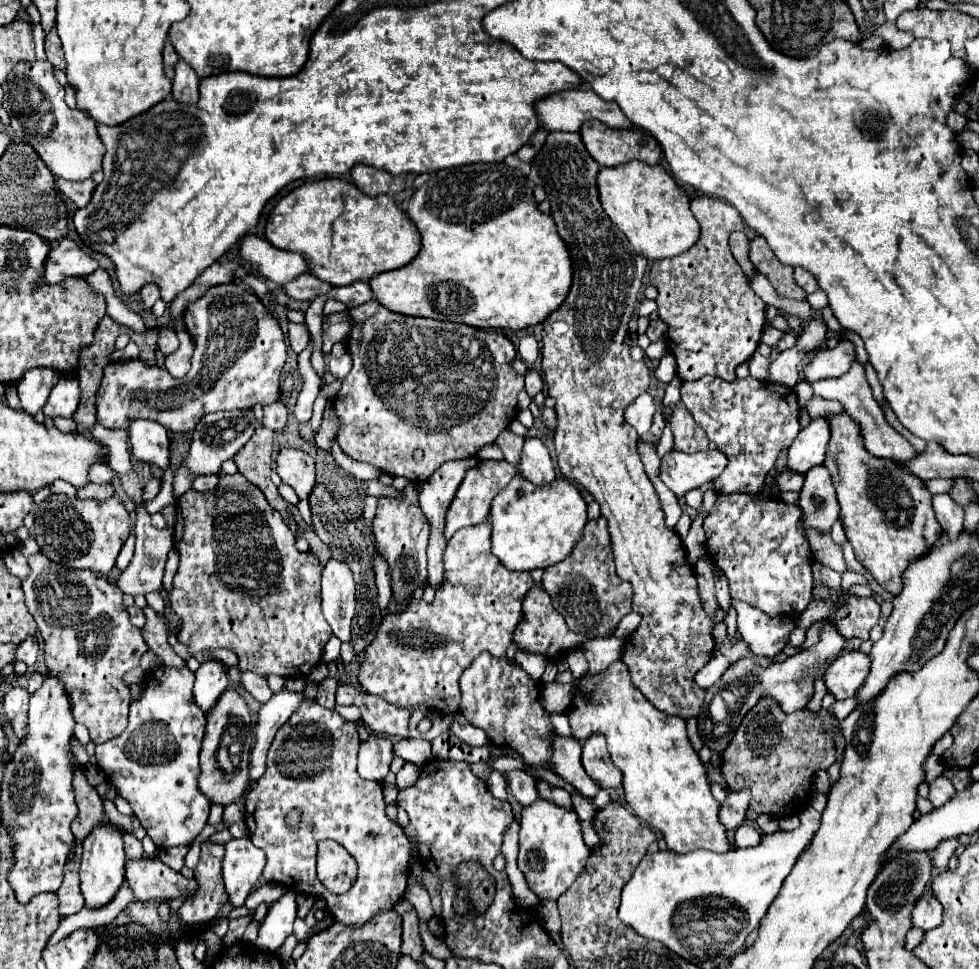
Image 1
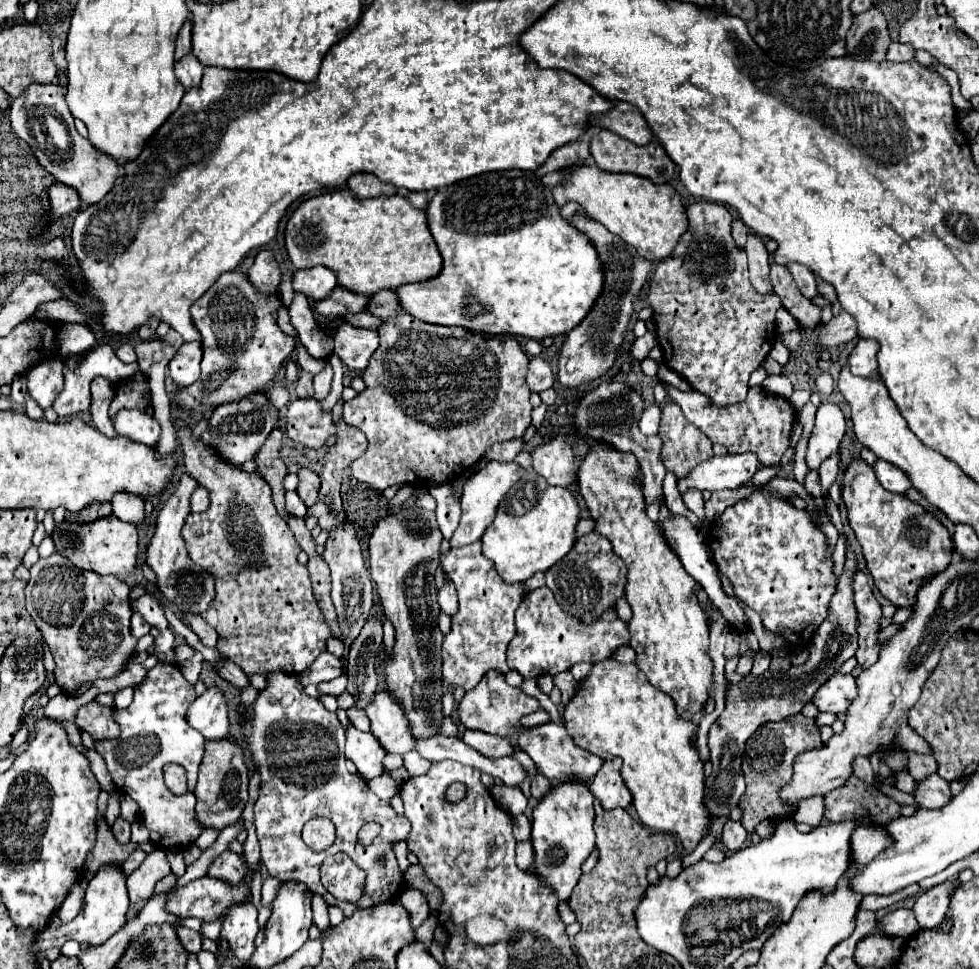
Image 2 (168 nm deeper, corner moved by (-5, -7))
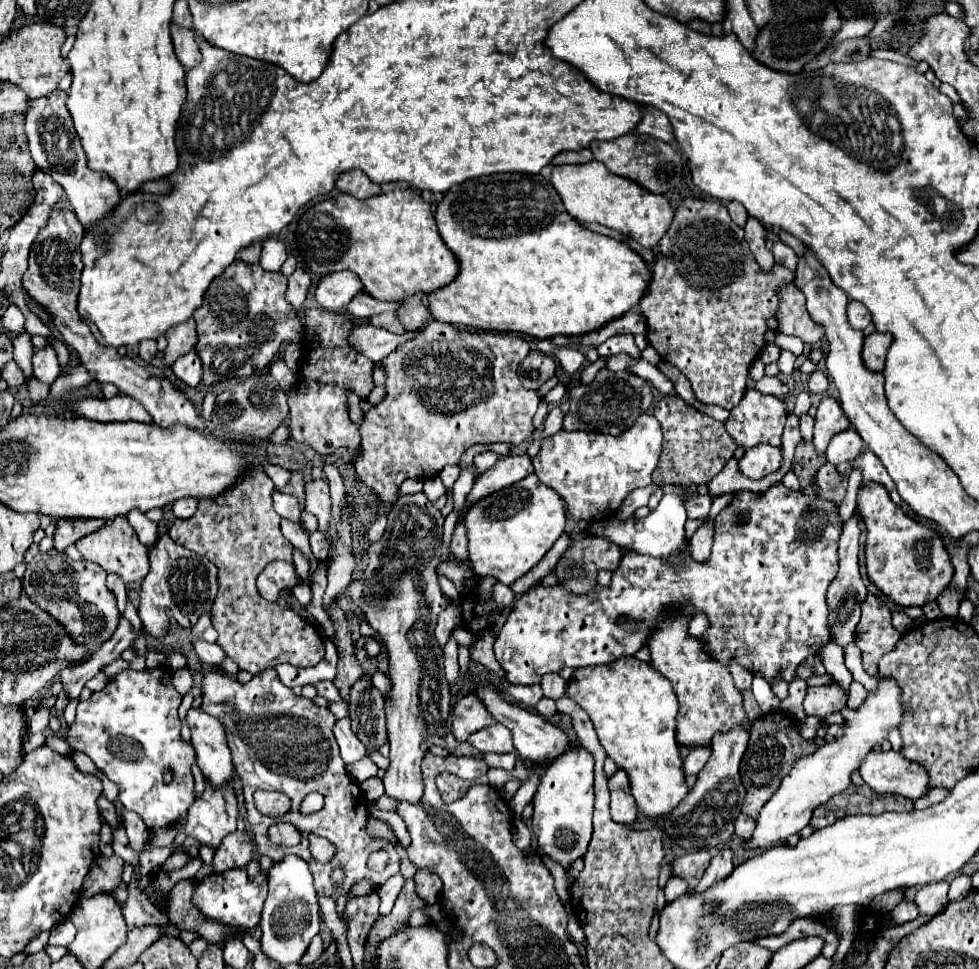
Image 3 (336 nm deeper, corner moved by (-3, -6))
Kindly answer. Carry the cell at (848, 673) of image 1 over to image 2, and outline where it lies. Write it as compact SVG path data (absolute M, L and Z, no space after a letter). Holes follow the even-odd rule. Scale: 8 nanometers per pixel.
M851 673L833 675L827 683L819 687L819 691L813 697L813 703L819 711L831 711L831 713L845 713L853 699L857 697L857 681Z

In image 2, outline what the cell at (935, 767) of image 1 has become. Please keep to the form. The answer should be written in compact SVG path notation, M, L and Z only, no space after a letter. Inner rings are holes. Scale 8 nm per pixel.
M909 751L909 755L909 773L917 783L925 781L927 775L937 773L937 761L933 755L917 755L913 751Z

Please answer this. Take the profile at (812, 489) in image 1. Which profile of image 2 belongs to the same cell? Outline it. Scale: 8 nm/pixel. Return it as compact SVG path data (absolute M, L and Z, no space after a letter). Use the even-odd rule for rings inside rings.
M831 455L829 459L825 459L819 467L819 479L821 479L821 489L823 489L823 497L827 497L829 487L837 481L839 475L839 455Z

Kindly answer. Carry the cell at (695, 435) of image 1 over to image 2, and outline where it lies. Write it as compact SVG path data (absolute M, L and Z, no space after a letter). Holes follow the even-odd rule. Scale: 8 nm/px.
M667 403L661 409L659 437L663 439L663 465L679 479L701 461L713 457L709 437L705 437L705 433L685 419L677 403Z

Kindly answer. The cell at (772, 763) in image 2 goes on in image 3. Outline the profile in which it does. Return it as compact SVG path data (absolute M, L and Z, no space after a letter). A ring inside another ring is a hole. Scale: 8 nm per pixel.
M773 712L773 714L765 714L765 716L757 718L751 726L749 746L741 760L741 782L747 790L741 812L755 820L761 806L777 792L783 776L787 776L787 772L793 768L793 762L799 760L799 756L807 756L815 750L817 750L815 742L803 740L799 736L797 724L785 712Z

